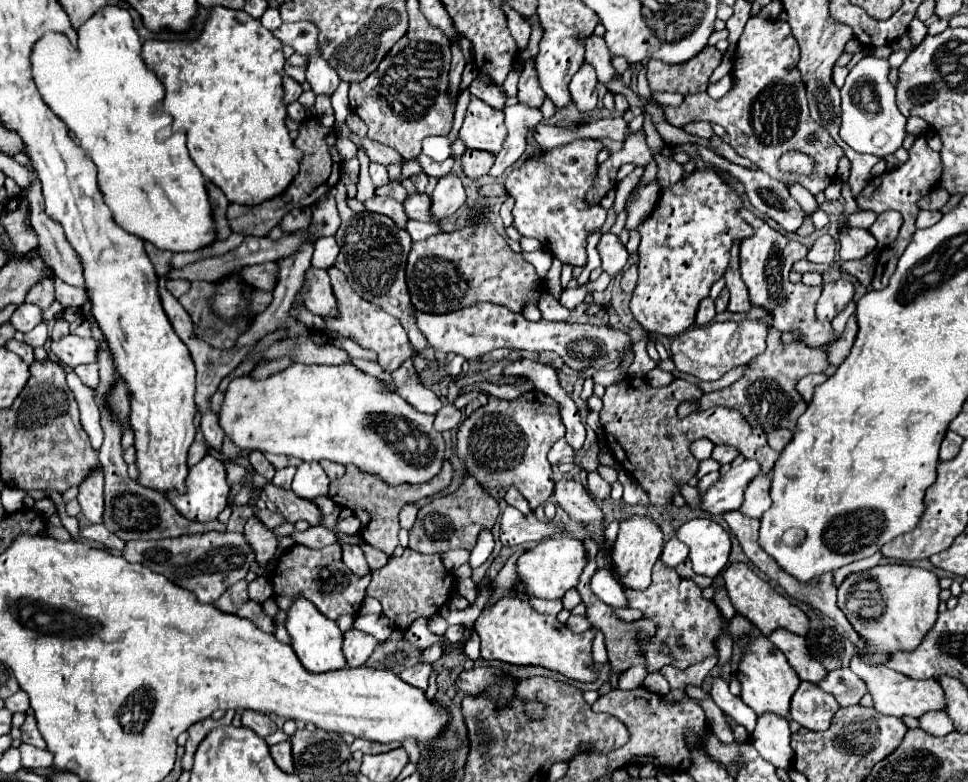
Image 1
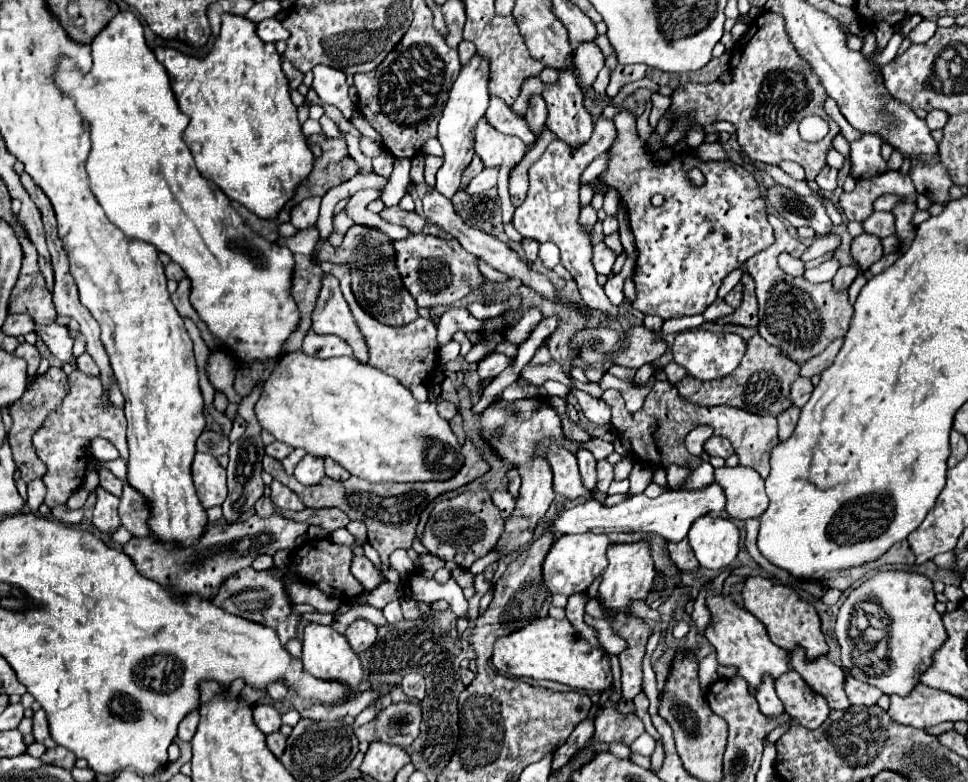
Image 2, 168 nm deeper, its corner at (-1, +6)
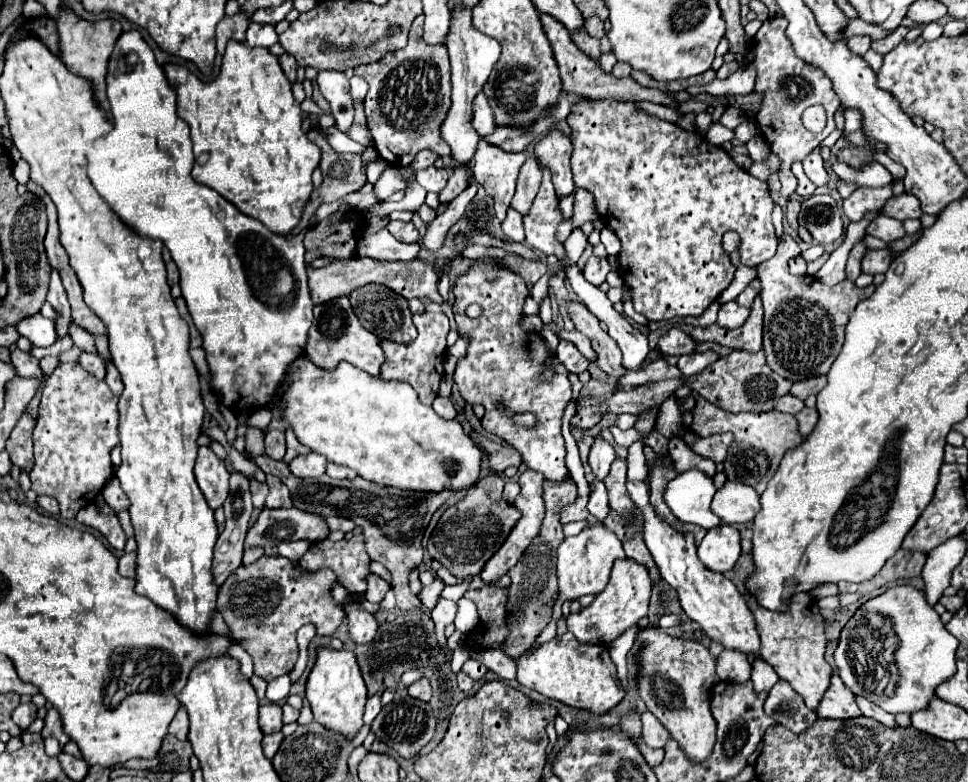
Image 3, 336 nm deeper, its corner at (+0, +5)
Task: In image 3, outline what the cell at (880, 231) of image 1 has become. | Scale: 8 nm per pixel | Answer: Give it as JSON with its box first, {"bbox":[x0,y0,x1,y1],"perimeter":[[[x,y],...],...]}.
{"bbox":[866,215,906,243],"perimeter":[[[880,215],[878,219],[874,219],[874,221],[868,225],[866,233],[872,235],[872,237],[882,239],[882,241],[886,241],[886,243],[898,241],[898,239],[902,239],[902,237],[906,235],[906,231],[904,231],[904,227],[902,227],[902,221],[892,219],[892,217],[888,217],[888,215]]]}

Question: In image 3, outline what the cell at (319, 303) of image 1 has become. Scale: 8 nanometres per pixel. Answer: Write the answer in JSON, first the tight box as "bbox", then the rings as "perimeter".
{"bbox":[306,297,384,377],"perimeter":[[[340,297],[334,299],[326,305],[316,305],[314,309],[314,323],[310,327],[308,333],[308,345],[306,345],[306,357],[310,357],[310,361],[314,365],[320,365],[322,369],[330,371],[336,369],[340,361],[348,361],[354,367],[378,377],[380,375],[380,367],[384,361],[384,353],[380,347],[380,341],[374,333],[368,333],[358,317],[354,315],[348,297]]]}

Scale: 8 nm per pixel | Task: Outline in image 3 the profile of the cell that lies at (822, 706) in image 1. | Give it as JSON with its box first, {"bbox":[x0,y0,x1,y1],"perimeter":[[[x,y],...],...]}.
{"bbox":[764,679,818,733],"perimeter":[[[782,679],[770,689],[768,699],[764,703],[764,711],[778,725],[794,733],[802,733],[818,719],[818,715],[804,705],[802,697],[798,697],[798,693],[790,687],[790,683]]]}

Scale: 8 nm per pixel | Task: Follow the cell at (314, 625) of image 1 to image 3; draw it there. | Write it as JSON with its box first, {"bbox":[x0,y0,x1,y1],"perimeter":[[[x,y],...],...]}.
{"bbox":[306,647,368,741],"perimeter":[[[330,647],[318,649],[316,665],[306,683],[306,699],[310,701],[316,723],[320,723],[322,727],[336,731],[336,733],[344,735],[348,741],[352,741],[358,735],[360,727],[364,725],[362,715],[364,715],[366,699],[368,699],[366,685],[360,675],[354,653],[344,651],[344,649],[334,651]]]}

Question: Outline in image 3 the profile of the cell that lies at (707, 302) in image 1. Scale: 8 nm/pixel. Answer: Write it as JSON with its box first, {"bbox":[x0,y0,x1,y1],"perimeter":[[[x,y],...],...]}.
{"bbox":[718,301,750,329],"perimeter":[[[730,301],[730,303],[724,303],[724,305],[720,307],[718,325],[728,327],[728,329],[734,329],[734,327],[744,325],[748,315],[750,315],[750,309],[748,309],[748,307],[742,307],[742,305],[738,305],[736,301]]]}

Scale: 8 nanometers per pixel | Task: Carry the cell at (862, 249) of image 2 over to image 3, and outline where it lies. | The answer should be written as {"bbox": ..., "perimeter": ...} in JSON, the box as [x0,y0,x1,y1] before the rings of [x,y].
{"bbox":[862,251,892,275],"perimeter":[[[872,251],[864,255],[862,259],[862,273],[870,273],[870,275],[876,275],[876,273],[886,273],[886,269],[890,267],[892,263],[892,253],[890,251]]]}

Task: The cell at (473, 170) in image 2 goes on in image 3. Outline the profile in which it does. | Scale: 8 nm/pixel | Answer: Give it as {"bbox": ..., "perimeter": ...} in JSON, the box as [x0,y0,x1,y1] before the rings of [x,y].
{"bbox":[438,167,466,203],"perimeter":[[[456,167],[446,183],[446,187],[438,193],[440,203],[450,203],[454,197],[458,197],[462,191],[466,189],[466,169],[464,167]]]}

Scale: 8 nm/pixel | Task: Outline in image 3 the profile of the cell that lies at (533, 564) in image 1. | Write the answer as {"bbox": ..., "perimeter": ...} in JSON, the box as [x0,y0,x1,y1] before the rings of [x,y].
{"bbox":[530,517,626,649],"perimeter":[[[594,517],[588,519],[588,527],[584,527],[578,535],[566,537],[564,543],[558,547],[558,581],[560,581],[560,599],[553,606],[553,615],[549,624],[531,645],[530,649],[537,649],[540,644],[553,639],[557,634],[557,621],[562,615],[562,603],[578,599],[582,595],[598,595],[604,591],[610,571],[616,559],[624,559],[626,553],[622,549],[622,541],[610,531],[604,523],[598,523]]]}

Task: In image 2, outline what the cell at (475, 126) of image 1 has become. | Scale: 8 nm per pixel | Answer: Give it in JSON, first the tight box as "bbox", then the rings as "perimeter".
{"bbox":[475,116,525,224],"perimeter":[[[483,116],[475,128],[475,152],[485,162],[485,166],[499,166],[499,198],[501,198],[501,210],[503,210],[503,222],[509,224],[515,206],[511,204],[509,192],[507,192],[507,178],[511,168],[521,162],[525,154],[525,144],[517,136],[507,136],[501,132],[495,132],[491,124],[487,124],[487,118]]]}

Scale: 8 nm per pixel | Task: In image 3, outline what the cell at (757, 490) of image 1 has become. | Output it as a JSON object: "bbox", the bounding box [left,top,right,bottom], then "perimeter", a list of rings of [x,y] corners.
{"bbox":[712,481,760,523],"perimeter":[[[728,481],[720,491],[716,491],[712,501],[712,511],[722,523],[748,523],[760,509],[758,493],[738,481]]]}

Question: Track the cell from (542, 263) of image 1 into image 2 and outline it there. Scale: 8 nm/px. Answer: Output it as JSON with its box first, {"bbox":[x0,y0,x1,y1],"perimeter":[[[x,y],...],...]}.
{"bbox":[539,242,559,268],"perimeter":[[[543,242],[539,246],[539,260],[543,262],[545,268],[555,268],[559,264],[559,248],[553,246],[551,242]]]}

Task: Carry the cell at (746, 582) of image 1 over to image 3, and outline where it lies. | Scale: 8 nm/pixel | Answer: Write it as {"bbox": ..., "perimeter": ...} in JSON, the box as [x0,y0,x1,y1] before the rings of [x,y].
{"bbox":[748,593,832,711],"perimeter":[[[810,593],[794,595],[788,613],[766,611],[760,605],[756,605],[754,597],[748,599],[748,605],[754,611],[760,641],[762,641],[760,657],[774,667],[780,679],[788,681],[798,691],[798,695],[802,695],[808,709],[816,711],[818,701],[824,697],[826,689],[830,687],[832,667],[824,659],[824,651],[826,651],[824,619],[820,615],[820,609],[814,605]]]}

